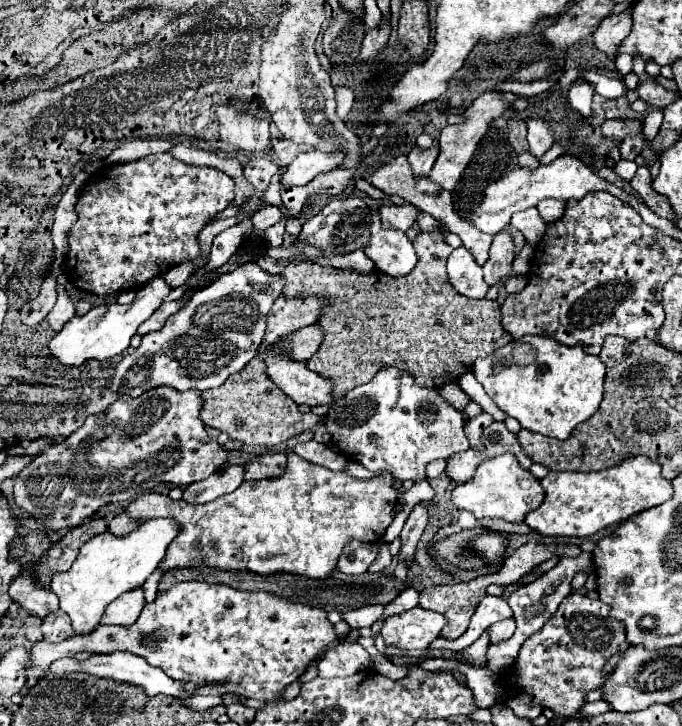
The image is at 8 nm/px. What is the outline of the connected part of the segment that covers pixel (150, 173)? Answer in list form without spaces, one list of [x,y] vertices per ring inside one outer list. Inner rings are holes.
[[[152,154],[152,156],[144,156],[140,160],[134,160],[134,162],[126,162],[126,164],[106,164],[102,166],[100,170],[96,170],[88,180],[86,184],[82,186],[82,192],[80,192],[80,198],[76,202],[76,214],[78,214],[78,220],[76,224],[70,228],[70,234],[68,234],[68,252],[66,252],[66,262],[64,262],[64,274],[68,278],[68,282],[72,286],[76,286],[78,290],[84,290],[84,292],[92,292],[96,296],[110,296],[110,294],[116,294],[120,290],[128,290],[128,288],[138,288],[138,286],[144,286],[144,282],[150,282],[152,278],[168,272],[172,266],[178,266],[178,264],[184,264],[184,262],[190,262],[194,264],[194,272],[187,280],[188,289],[183,294],[184,298],[180,298],[180,308],[184,308],[190,300],[190,290],[200,290],[204,286],[208,286],[212,282],[212,276],[218,272],[216,268],[206,268],[208,266],[208,260],[210,260],[210,254],[204,254],[198,246],[198,236],[202,232],[204,226],[208,226],[230,202],[234,200],[234,182],[220,170],[216,168],[208,168],[208,166],[190,166],[178,158],[174,158],[172,154]]]

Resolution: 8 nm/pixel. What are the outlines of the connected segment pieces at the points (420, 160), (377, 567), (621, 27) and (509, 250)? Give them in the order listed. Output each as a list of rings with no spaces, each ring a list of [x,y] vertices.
[[[434,144],[432,148],[420,148],[420,146],[412,146],[410,154],[408,154],[408,162],[414,170],[414,174],[428,174],[436,162],[440,154],[438,144]]]
[[[382,542],[380,554],[378,554],[376,562],[368,568],[368,572],[382,572],[382,570],[386,570],[386,568],[390,566],[390,562],[392,562],[392,556],[390,556],[390,552],[388,552],[388,544],[384,544],[384,542]]]
[[[630,10],[606,16],[604,20],[600,20],[600,24],[598,24],[596,32],[594,32],[596,48],[606,52],[610,58],[614,58],[620,42],[630,34],[630,28],[632,28]]]
[[[502,230],[494,236],[494,242],[490,246],[490,258],[484,264],[484,280],[488,286],[496,286],[510,274],[514,260],[514,242],[508,230]]]

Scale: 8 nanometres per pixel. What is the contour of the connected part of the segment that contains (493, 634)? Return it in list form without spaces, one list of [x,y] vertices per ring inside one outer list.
[[[512,618],[510,620],[500,620],[500,622],[492,624],[488,628],[488,632],[490,632],[490,644],[496,644],[500,640],[510,638],[514,634],[514,630],[516,630],[516,622]]]

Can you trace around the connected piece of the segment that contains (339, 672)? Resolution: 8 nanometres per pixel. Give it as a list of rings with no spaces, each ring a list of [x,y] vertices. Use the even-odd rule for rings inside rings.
[[[338,642],[330,650],[322,654],[318,660],[318,676],[320,678],[336,678],[336,676],[352,676],[370,666],[370,654],[356,642]]]

